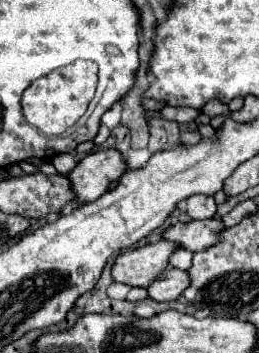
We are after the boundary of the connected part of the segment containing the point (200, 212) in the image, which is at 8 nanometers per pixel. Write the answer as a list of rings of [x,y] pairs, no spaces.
[[[197,193],[187,201],[187,213],[193,219],[209,219],[215,215],[215,201],[209,195]]]

